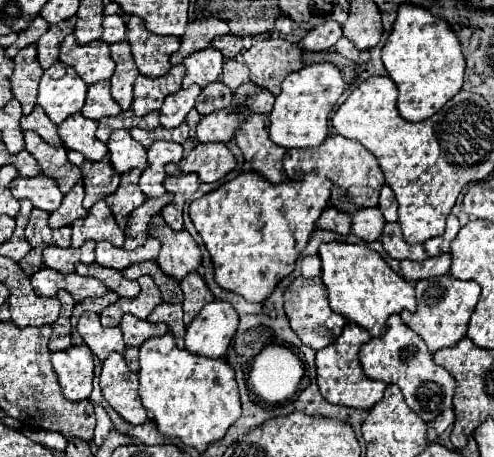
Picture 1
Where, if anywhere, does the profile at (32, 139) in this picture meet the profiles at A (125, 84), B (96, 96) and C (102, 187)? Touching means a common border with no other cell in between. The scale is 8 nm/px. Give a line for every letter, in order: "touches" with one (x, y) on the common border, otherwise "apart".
A: apart
B: apart
C: touches (80, 172)

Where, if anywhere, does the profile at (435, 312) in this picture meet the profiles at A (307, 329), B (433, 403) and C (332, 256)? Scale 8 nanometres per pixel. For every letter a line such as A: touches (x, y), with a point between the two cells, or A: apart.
A: apart
B: touches (415, 333)
C: touches (416, 303)

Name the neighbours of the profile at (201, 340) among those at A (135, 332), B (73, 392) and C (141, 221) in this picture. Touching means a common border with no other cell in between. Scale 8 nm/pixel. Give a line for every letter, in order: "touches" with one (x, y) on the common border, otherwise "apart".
A: apart
B: apart
C: apart

